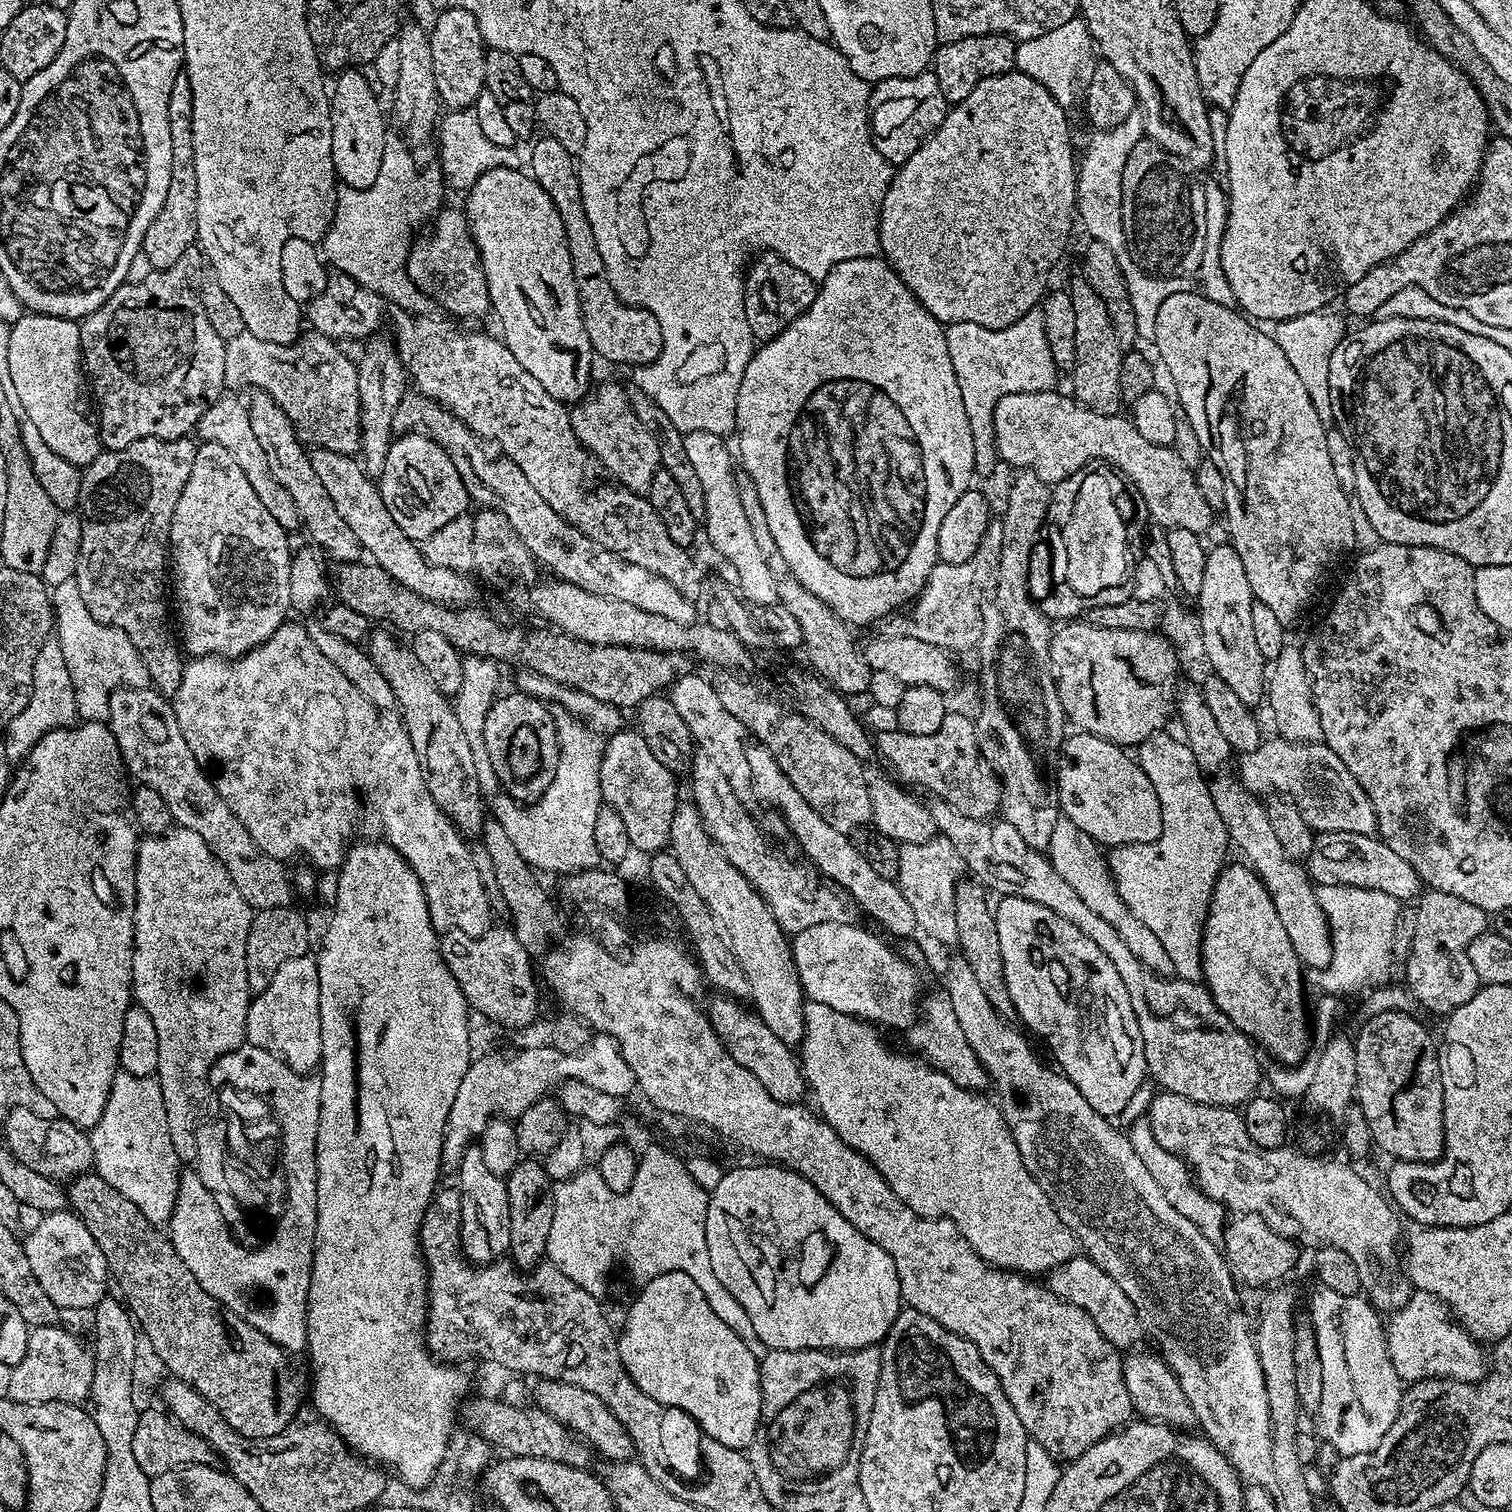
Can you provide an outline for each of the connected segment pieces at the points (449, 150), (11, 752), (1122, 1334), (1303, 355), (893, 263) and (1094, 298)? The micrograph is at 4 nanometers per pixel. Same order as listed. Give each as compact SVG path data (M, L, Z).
M475 107L445 111L438 124L438 144L439 140L440 161L438 161L438 167L440 173L444 175L445 185L449 189L457 188L460 194L467 193L468 189L474 186L474 182L478 182L478 178L482 178L482 174L486 174L486 170L494 170L495 168L520 168L522 164L522 156L520 160L519 151L516 148L494 146L494 142L490 142L490 138L486 138L486 134L481 130L478 123L478 114Z
M49 638L42 650L38 650L38 658L34 658L34 682L26 710L22 710L22 714L18 714L18 718L11 720L8 727L3 729L2 742L6 746L6 758L9 762L27 760L30 750L34 750L46 734L59 728L73 727L77 720L74 682L70 682L70 670L66 670L62 646L58 646L55 638Z
M1077 1254L1064 1264L1059 1264L1047 1273L1046 1286L1059 1300L1065 1300L1082 1309L1098 1326L1098 1330L1111 1342L1115 1348L1128 1350L1131 1344L1136 1344L1146 1336L1130 1298L1122 1292L1121 1287L1099 1268L1094 1261L1084 1254Z
M1321 310L1302 314L1298 318L1279 321L1274 329L1276 345L1286 354L1286 358L1290 358L1290 366L1294 366L1298 378L1302 378L1302 386L1306 386L1306 394L1310 394L1310 402L1314 402L1314 410L1318 410L1318 418L1322 418L1326 426L1332 424L1332 407L1328 389L1330 358L1346 335L1343 322L1330 313L1331 311Z
M1013 70L1006 74L998 74L994 78L986 78L982 82L978 82L978 86L974 86L974 90L970 90L967 98L962 98L962 102L951 105L948 113L944 115L944 121L936 127L932 135L922 142L922 146L918 146L918 150L914 150L914 154L910 154L910 158L906 158L906 162L899 165L893 171L892 181L888 184L886 194L882 198L882 206L880 207L880 252L883 259L896 271L898 278L902 278L902 282L906 282L906 286L914 294L914 298L918 298L918 302L922 302L922 306L926 306L926 310L930 310L930 314L941 324L947 326L954 322L974 322L983 328L1005 328L1014 322L1018 322L1018 318L1022 318L1022 314L1033 311L1043 301L1046 295L1046 289L1049 287L1048 275L1052 272L1052 267L1060 260L1060 255L1064 252L1064 247L1068 244L1068 235L1072 232L1072 220L1077 215L1077 157L1072 157L1072 132L1068 129L1068 112L1066 108L1060 105L1051 96L1050 91L1040 85L1034 78L1028 77L1026 74Z
M1077 282L1070 288L1074 302L1074 362L1070 369L1072 375L1071 395L1079 404L1100 414L1117 415L1121 411L1120 371L1124 352L1114 334L1106 302L1088 284Z

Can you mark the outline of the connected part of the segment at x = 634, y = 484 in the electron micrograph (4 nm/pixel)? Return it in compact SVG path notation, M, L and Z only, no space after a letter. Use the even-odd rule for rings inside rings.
M604 384L571 409L572 429L580 443L589 453L600 459L600 464L609 472L615 483L632 492L647 493L654 474L660 468L658 442L638 422L638 414L628 401L625 385Z

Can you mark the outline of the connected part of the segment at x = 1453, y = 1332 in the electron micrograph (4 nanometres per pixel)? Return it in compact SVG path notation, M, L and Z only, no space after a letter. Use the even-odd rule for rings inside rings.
M1413 1291L1406 1306L1387 1317L1384 1348L1393 1370L1404 1382L1429 1378L1475 1382L1486 1375L1486 1352L1480 1349L1483 1347L1457 1323L1442 1301L1429 1292Z

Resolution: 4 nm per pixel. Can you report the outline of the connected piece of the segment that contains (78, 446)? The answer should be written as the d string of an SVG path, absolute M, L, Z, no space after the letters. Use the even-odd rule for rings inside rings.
M39 314L24 315L17 324L11 325L10 328L9 372L10 382L14 386L14 391L18 393L18 402L22 402L22 410L26 410L26 414L30 417L30 422L34 422L34 427L38 430L38 434L42 434L42 442L46 442L46 446L50 446L50 450L54 450L54 454L58 454L58 458L66 458L66 462L70 462L77 466L87 466L90 462L94 462L94 458L98 458L100 456L102 445L97 425L94 423L91 415L88 417L87 414L84 413L84 392L80 389L80 380L82 384L80 324L77 323L77 321L67 320L61 316L42 316Z

